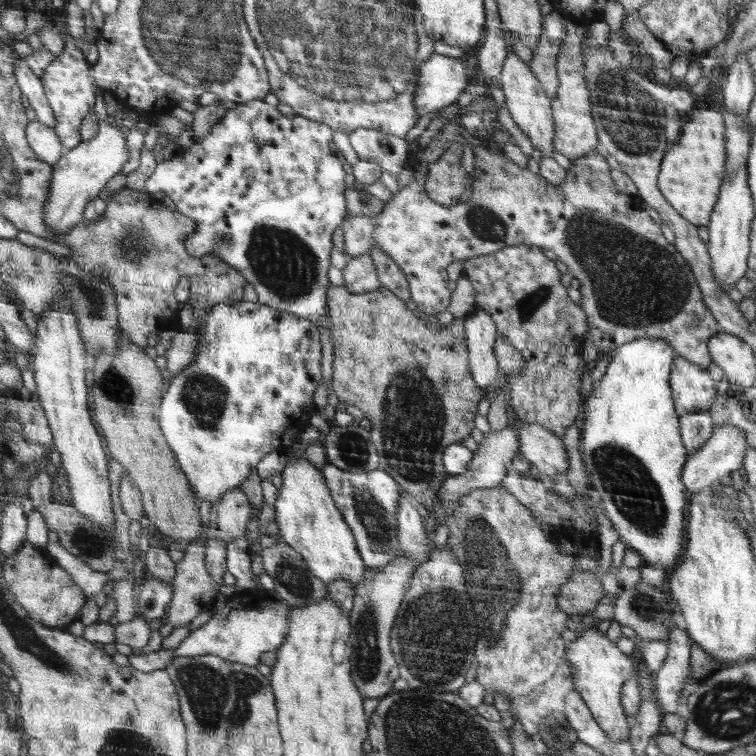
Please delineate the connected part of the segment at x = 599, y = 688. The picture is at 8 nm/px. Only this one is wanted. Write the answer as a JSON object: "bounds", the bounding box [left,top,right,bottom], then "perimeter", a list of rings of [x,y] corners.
{"bounds":[564,626,634,742],"perimeter":[[[582,626],[572,644],[568,644],[568,652],[564,659],[568,660],[572,670],[571,681],[574,689],[580,693],[586,706],[590,709],[593,719],[602,728],[604,734],[612,742],[626,741],[631,732],[631,721],[623,709],[622,690],[624,682],[634,678],[634,662],[630,655],[622,654],[616,644],[606,640],[606,634],[602,634],[597,626]]]}

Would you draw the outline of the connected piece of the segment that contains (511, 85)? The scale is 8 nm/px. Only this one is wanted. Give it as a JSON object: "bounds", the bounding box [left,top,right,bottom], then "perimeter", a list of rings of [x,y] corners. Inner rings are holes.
{"bounds":[498,53,555,157],"perimeter":[[[509,53],[502,65],[498,80],[504,92],[508,112],[510,112],[516,126],[530,138],[533,148],[542,152],[542,157],[552,156],[555,151],[555,122],[552,122],[554,110],[550,108],[550,100],[542,92],[541,82],[536,78],[535,72],[518,55]]]}

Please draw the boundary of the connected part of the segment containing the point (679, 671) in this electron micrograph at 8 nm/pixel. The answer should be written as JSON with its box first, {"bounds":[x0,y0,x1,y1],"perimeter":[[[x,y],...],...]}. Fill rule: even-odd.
{"bounds":[654,628,692,713],"perimeter":[[[674,628],[668,636],[666,659],[654,676],[654,696],[663,713],[680,710],[680,694],[690,674],[692,641],[682,629]]]}

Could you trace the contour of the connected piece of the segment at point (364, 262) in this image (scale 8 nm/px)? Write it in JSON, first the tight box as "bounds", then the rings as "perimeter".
{"bounds":[342,254,382,294],"perimeter":[[[370,254],[348,259],[342,269],[344,284],[348,291],[354,294],[374,292],[382,287],[375,262]]]}

